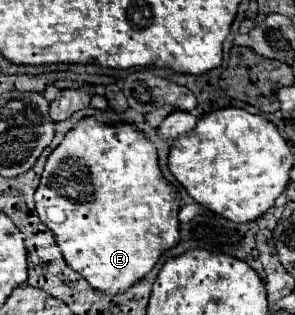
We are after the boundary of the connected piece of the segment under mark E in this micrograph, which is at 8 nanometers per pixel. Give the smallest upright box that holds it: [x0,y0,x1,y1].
[35,115,181,293]

